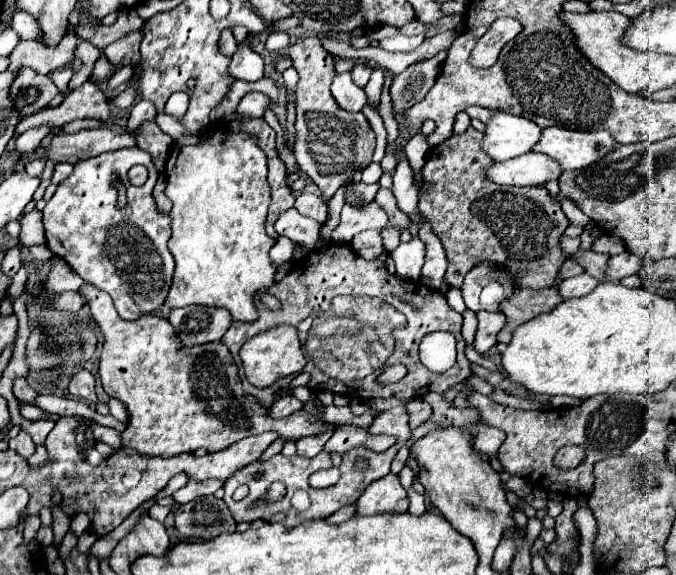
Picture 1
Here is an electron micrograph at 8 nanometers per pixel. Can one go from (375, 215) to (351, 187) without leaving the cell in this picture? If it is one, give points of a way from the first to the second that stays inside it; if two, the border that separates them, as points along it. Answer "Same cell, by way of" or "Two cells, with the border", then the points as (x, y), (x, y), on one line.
Two cells, with the border (346, 202), (353, 203), (354, 205), (363, 205), (364, 203), (375, 200)

